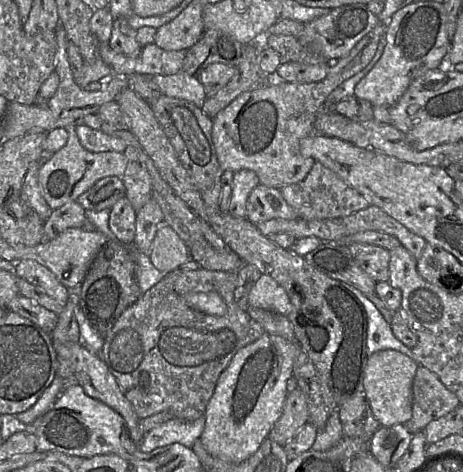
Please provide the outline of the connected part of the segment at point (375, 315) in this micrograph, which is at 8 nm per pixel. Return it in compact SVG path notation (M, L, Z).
M348 285L348 289L361 301L367 312L368 357L375 352L392 349L414 359L412 350L394 336L390 324L384 319L382 313L377 309L374 303L356 287Z

